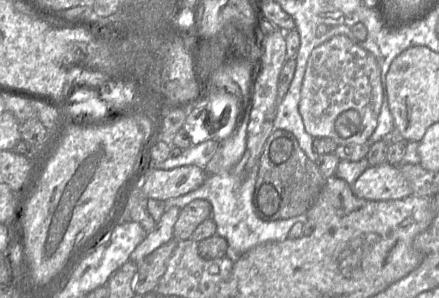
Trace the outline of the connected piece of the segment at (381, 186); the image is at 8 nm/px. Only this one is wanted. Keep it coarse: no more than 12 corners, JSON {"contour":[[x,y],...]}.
{"contour":[[398,165],[369,166],[352,184],[357,197],[397,200],[413,194]]}

